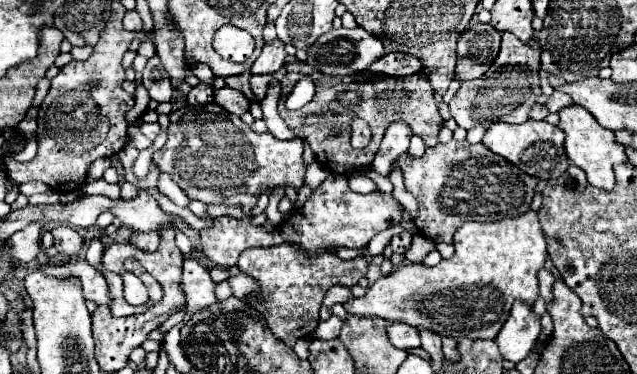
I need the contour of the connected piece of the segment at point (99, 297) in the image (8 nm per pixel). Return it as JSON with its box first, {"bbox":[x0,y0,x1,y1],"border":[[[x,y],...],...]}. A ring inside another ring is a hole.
{"bbox":[61,259,111,307],"border":[[[71,259],[61,265],[63,275],[77,275],[83,285],[83,295],[87,301],[93,301],[103,307],[111,307],[111,295],[109,295],[109,285],[93,265],[89,265],[85,259]]]}

